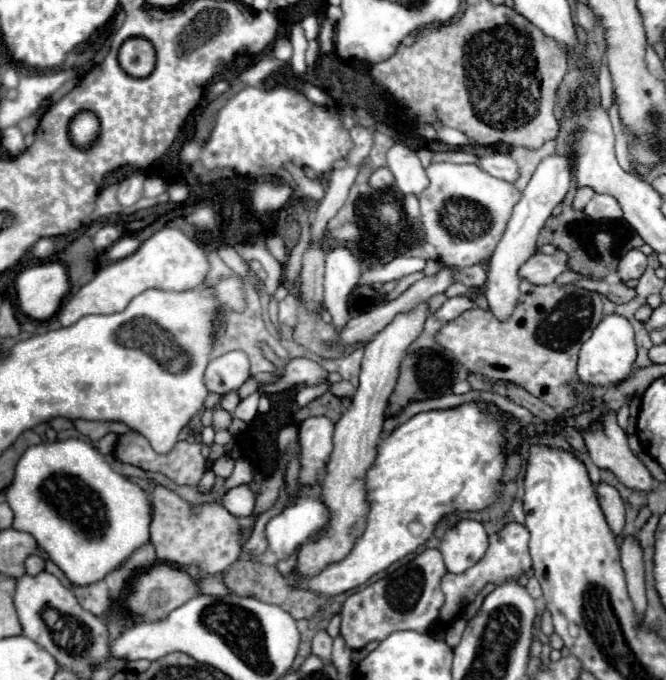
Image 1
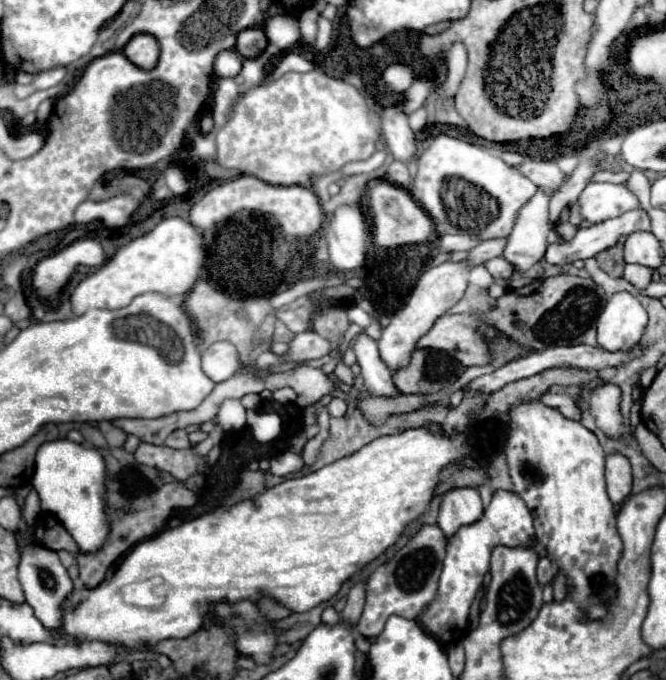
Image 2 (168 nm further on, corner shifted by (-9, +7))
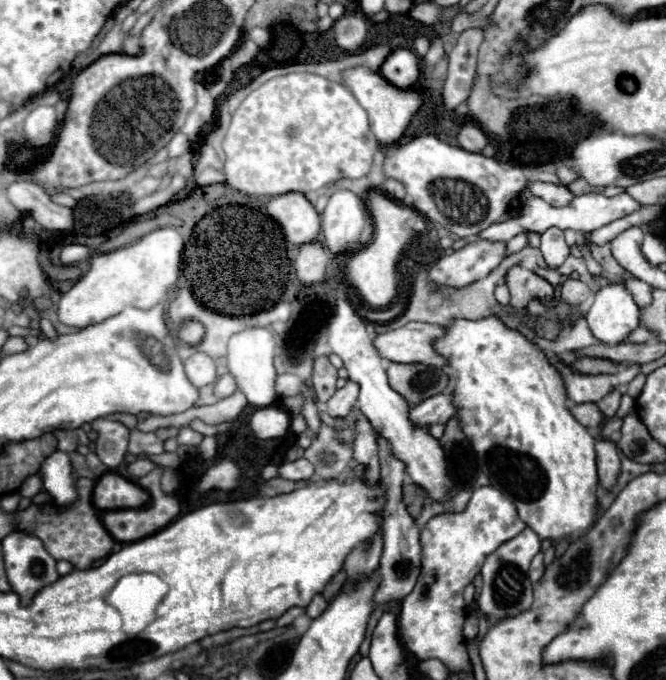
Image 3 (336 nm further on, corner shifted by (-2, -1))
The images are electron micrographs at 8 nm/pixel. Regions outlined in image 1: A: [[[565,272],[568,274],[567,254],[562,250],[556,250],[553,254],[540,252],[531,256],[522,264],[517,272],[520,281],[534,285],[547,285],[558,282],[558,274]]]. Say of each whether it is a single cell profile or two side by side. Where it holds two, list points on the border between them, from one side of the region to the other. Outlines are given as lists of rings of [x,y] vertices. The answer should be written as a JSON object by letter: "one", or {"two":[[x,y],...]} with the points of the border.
{"A":"one"}

